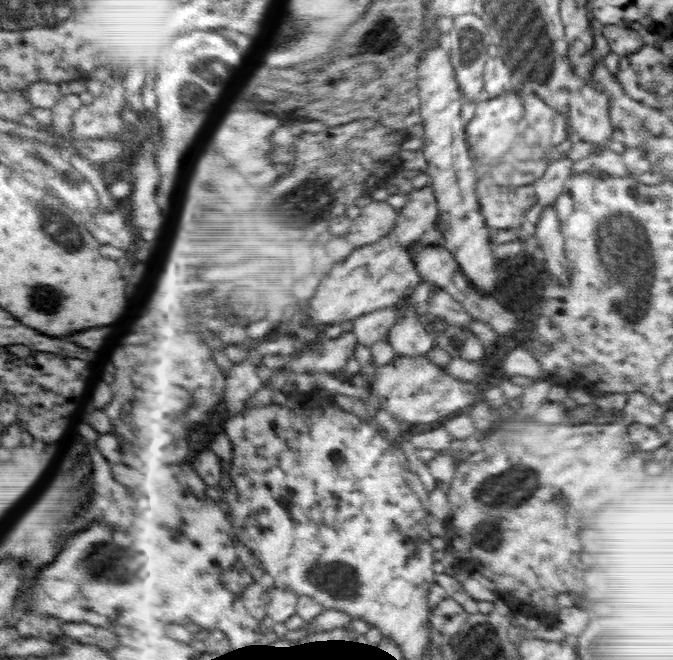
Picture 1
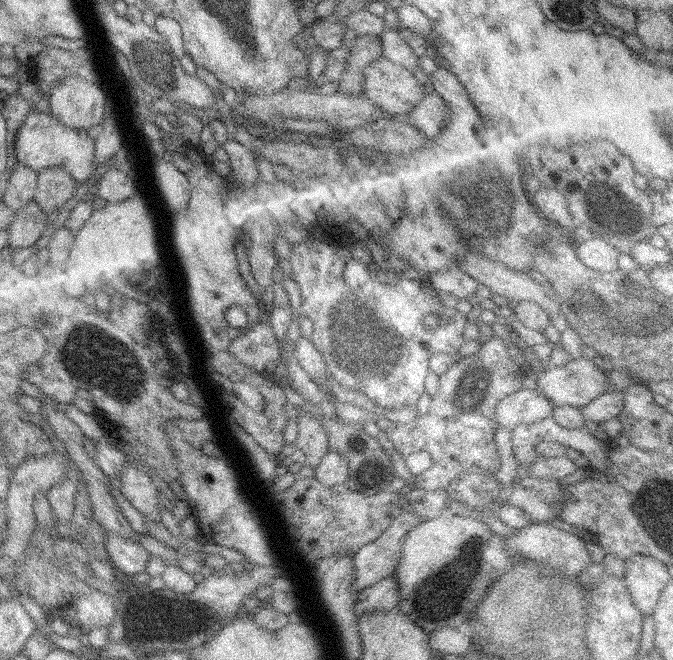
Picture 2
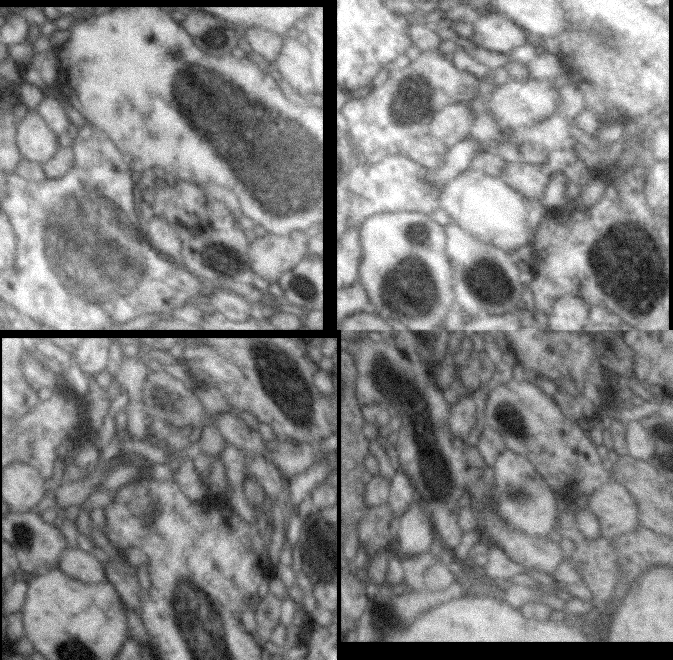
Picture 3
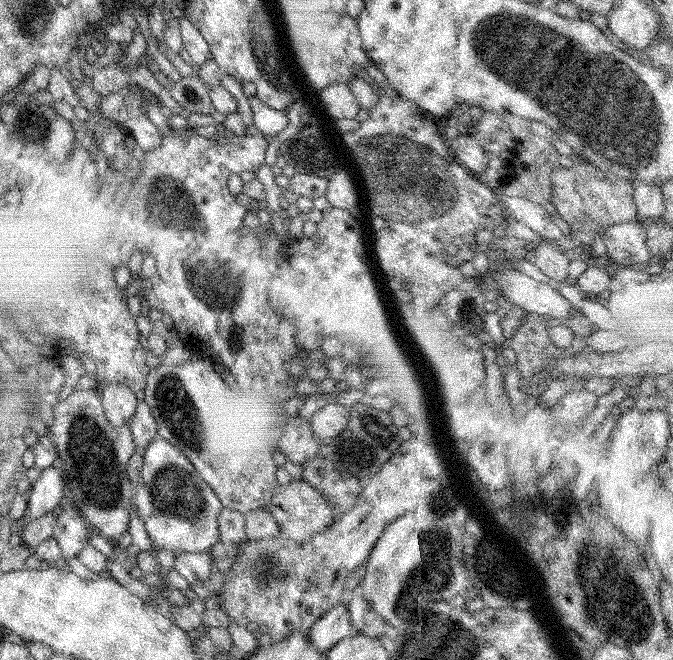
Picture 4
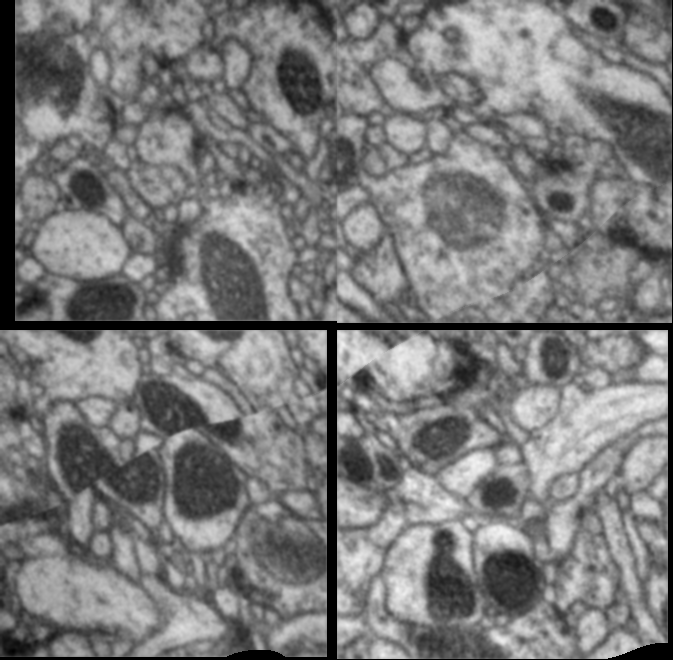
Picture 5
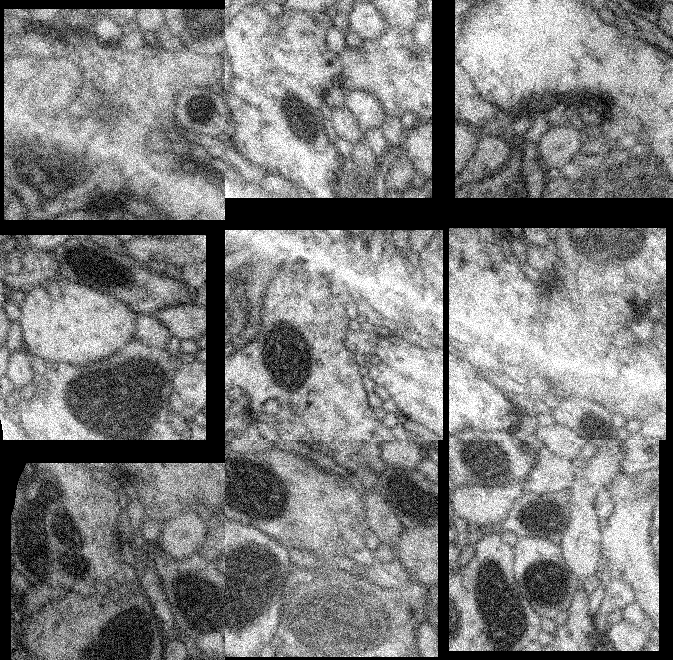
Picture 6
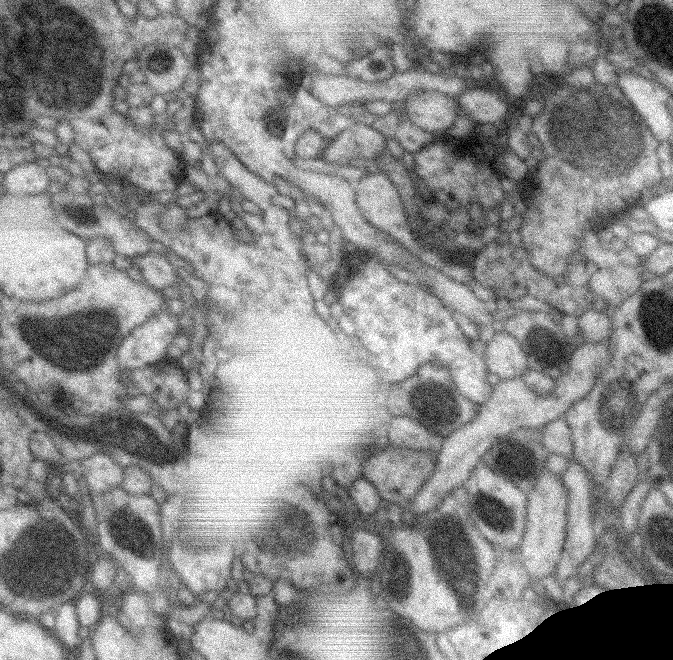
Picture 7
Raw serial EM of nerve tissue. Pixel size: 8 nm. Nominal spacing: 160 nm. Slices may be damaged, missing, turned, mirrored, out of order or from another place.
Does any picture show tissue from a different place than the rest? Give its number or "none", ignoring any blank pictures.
1

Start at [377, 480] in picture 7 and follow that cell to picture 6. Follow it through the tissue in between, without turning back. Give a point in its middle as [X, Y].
[433, 555]

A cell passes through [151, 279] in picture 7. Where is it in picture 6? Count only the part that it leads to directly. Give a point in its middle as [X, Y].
[188, 323]

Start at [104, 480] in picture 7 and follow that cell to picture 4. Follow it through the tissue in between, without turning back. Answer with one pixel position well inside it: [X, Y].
[119, 403]

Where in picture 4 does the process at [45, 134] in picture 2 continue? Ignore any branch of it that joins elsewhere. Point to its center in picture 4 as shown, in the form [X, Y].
[36, 130]

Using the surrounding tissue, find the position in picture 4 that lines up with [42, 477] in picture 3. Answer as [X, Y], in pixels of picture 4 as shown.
[51, 50]

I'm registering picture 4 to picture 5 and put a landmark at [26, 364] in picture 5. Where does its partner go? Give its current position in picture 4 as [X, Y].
[32, 357]

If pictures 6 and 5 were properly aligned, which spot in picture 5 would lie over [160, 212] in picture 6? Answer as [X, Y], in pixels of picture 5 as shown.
[119, 146]

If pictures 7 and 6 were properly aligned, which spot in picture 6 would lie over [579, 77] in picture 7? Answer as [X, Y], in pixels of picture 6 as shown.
[624, 133]

